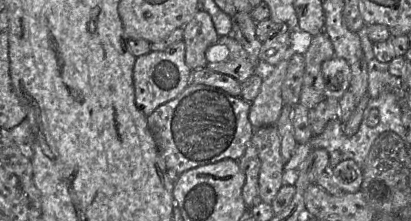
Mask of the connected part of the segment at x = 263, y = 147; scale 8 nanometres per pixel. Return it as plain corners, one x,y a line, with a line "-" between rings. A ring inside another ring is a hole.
275,125
255,128
251,138
251,143
255,146
261,163
259,199
268,204
271,204
284,184
284,161
280,142

